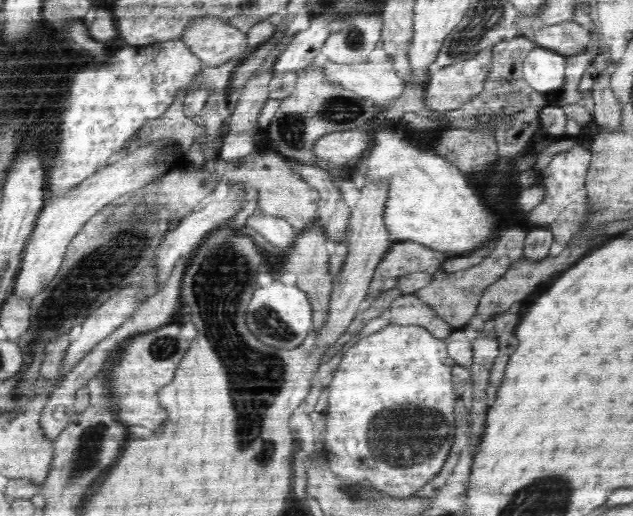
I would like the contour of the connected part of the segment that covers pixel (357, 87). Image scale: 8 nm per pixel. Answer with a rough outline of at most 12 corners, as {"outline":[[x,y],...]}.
{"outline":[[320,53],[313,65],[327,79],[380,111],[405,91],[393,59],[340,64]]}

